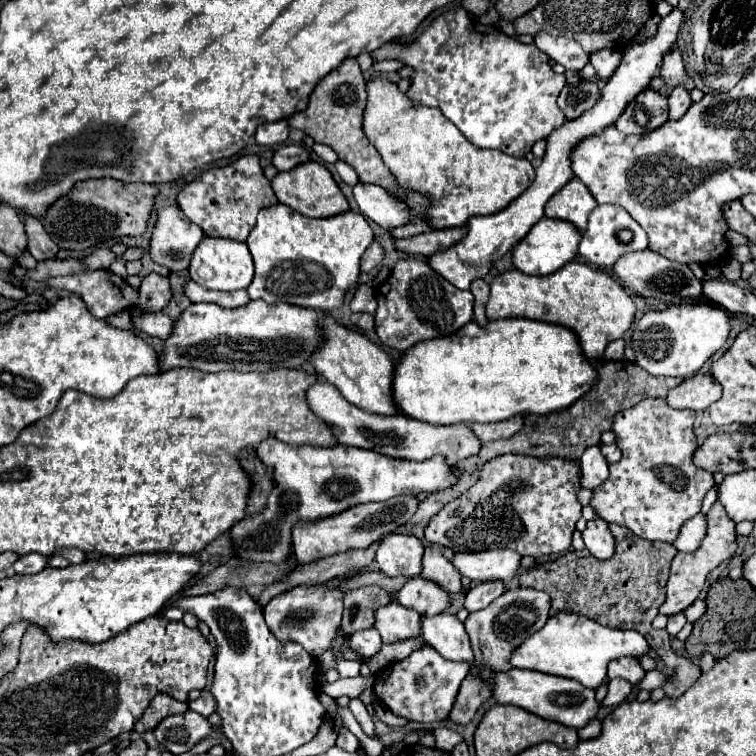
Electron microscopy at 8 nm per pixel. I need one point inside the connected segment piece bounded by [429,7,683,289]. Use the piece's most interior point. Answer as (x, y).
(489, 237)

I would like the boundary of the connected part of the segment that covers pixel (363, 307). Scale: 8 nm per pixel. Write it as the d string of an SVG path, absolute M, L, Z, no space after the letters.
M361 285L351 301L351 311L355 313L369 313L373 315L377 309L377 301L375 301L375 291L371 285Z

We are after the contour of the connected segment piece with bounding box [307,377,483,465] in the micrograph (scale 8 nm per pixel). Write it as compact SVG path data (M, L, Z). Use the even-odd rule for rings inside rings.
M319 377L309 389L307 389L307 405L309 409L327 423L333 437L341 445L353 445L361 449L371 449L381 455L399 457L399 459L411 459L411 461L427 461L433 455L443 455L447 465L457 465L459 461L479 453L481 441L471 433L471 427L467 423L455 423L455 425L429 425L405 415L377 415L369 413L353 403L349 403L343 395L339 395L339 389L331 385L327 379Z

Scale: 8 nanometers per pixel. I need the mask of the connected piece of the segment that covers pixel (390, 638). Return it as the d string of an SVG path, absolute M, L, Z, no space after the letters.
M397 601L375 611L375 629L381 633L383 643L397 643L417 637L421 633L421 615L403 609Z

